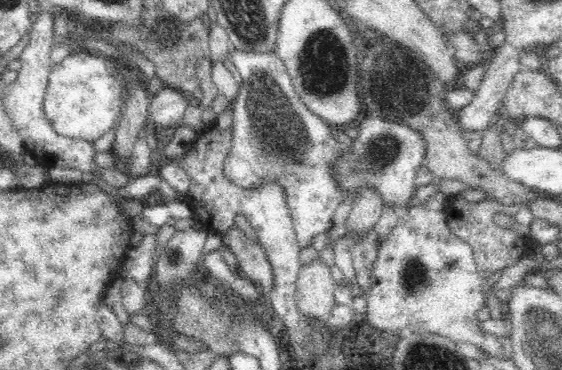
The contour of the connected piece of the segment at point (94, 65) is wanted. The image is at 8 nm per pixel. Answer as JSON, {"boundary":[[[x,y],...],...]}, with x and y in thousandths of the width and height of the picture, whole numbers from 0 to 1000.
{"boundary":[[[128,143],[89,192],[77,308],[94,351],[112,370],[173,381],[199,349],[212,319],[222,230],[210,203],[196,200],[190,157],[173,143]]]}

